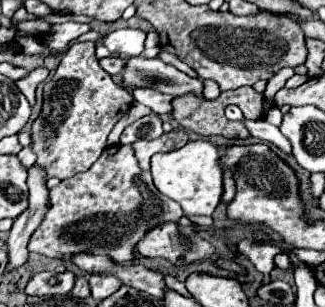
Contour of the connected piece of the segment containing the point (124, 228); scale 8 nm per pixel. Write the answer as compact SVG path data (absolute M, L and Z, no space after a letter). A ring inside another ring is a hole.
M114 144L114 146L104 148L102 156L92 164L92 168L88 172L60 180L58 186L50 188L50 200L52 200L52 208L46 214L40 228L32 234L30 244L28 244L30 252L38 252L48 258L70 258L74 254L86 252L86 254L94 254L94 256L108 256L118 264L132 262L136 244L152 228L166 224L166 222L178 222L184 216L184 212L180 210L180 204L176 204L168 196L160 196L160 192L156 190L156 186L152 182L150 172L142 170L140 164L136 164L132 144L130 146Z

